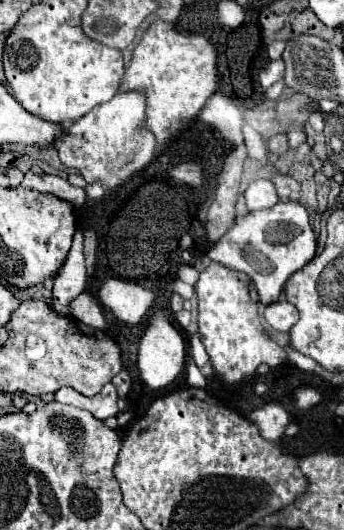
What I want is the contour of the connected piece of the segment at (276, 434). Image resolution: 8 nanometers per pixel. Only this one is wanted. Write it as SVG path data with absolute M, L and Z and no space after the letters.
M274 403L274 407L272 405L269 406L269 413L268 406L257 408L253 412L248 413L246 419L252 421L258 427L260 435L264 439L268 439L268 441L280 439L282 433L284 433L284 427L290 423L290 415L288 415L288 411L280 403L277 403L277 405Z

